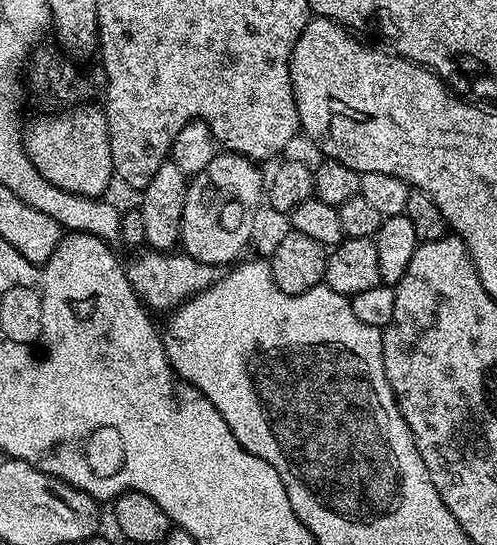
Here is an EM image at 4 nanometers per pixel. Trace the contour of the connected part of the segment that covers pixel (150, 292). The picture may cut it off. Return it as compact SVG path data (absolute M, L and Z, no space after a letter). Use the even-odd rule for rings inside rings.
M143 250L125 264L127 277L133 290L152 313L170 314L180 308L186 300L210 288L217 279L217 268L197 261L182 251L156 252Z

